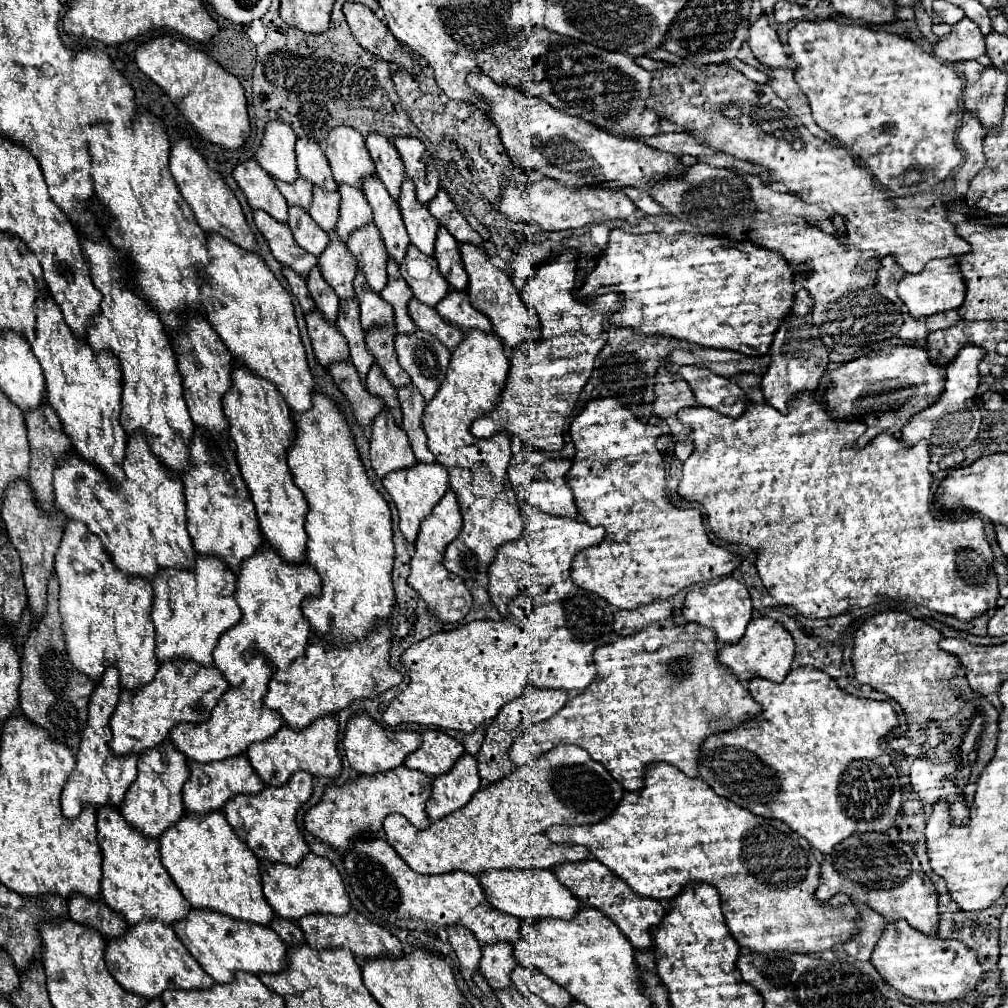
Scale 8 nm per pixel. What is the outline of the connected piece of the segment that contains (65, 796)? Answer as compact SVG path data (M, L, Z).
M107 667L89 699L89 719L87 719L87 727L83 729L83 735L81 735L77 767L73 769L73 773L69 775L69 779L61 791L61 807L63 807L63 815L67 819L75 819L85 805L93 805L93 807L121 805L129 785L137 779L137 759L139 757L133 753L127 757L117 757L109 749L109 741L111 741L109 717L115 711L117 701L119 701L119 671L115 667Z

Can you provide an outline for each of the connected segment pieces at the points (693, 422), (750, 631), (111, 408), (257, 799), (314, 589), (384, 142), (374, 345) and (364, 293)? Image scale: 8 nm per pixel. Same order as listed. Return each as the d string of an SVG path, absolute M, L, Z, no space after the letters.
M799 393L793 401L789 401L789 413L781 415L771 405L749 405L747 411L739 419L725 417L713 409L707 407L693 407L693 409L681 409L677 413L677 419L691 429L693 439L693 453L683 463L683 477L679 481L677 493L685 501L701 503L709 515L709 525L713 533L729 543L743 543L751 547L757 553L757 569L763 585L767 587L769 595L777 599L783 605L795 607L799 613L811 619L829 619L847 613L853 607L869 607L875 603L881 603L883 599L895 599L895 601L911 601L917 605L923 605L931 611L953 615L959 621L973 621L975 617L983 615L989 609L997 607L999 599L999 585L997 575L993 571L993 551L985 539L983 523L979 517L965 515L955 519L937 519L933 513L933 495L931 495L931 473L929 473L929 449L927 443L921 441L915 447L903 447L903 443L889 435L881 433L871 443L867 443L863 449L853 449L853 443L863 435L865 425L863 423L849 423L849 421L833 421L829 415L829 409L825 409L823 401L815 397L813 393Z
M771 617L751 619L751 623L747 625L747 631L741 637L741 641L737 641L733 645L719 645L719 661L725 663L727 667L731 667L733 673L743 683L751 681L753 677L763 677L763 679L781 683L791 669L793 653L795 653L793 637L789 635L789 631L781 623L777 623Z
M53 297L37 301L35 315L37 325L31 347L43 367L47 399L63 423L63 431L71 439L79 457L97 465L113 481L125 481L121 463L125 459L127 433L119 423L121 367L117 365L117 357L113 357L113 353L93 353L87 339L75 337Z
M297 771L289 781L281 787L267 785L263 791L255 795L235 795L227 801L223 807L223 813L233 827L233 831L247 843L247 847L259 857L275 863L287 863L287 865L299 865L301 857L309 853L309 845L303 839L303 833L297 827L295 815L297 809L309 799L313 783L311 775Z
M263 539L261 549L253 557L247 557L237 573L235 597L243 613L241 621L237 623L239 627L227 629L213 651L215 667L221 669L221 673L229 681L229 687L239 687L243 683L247 659L255 653L263 653L275 669L291 665L301 653L305 653L311 627L301 613L301 601L309 593L317 595L319 591L321 579L309 563L285 563L269 545L269 541Z
M369 133L365 139L367 139L367 149L371 153L371 159L375 163L377 175L385 183L389 195L397 199L399 187L405 179L405 165L401 165L401 157L395 145L381 133Z
M393 321L393 325L387 325L385 329L373 329L373 333L367 333L367 347L371 349L375 363L381 365L387 379L395 387L405 387L411 381L409 381L409 375L397 363L397 355L395 355L395 347L393 347L395 335L397 335L395 321Z
M357 269L355 277L355 295L361 305L361 325L369 331L373 325L387 325L393 321L393 307L381 299L379 293L373 293L369 285L365 285L365 275Z

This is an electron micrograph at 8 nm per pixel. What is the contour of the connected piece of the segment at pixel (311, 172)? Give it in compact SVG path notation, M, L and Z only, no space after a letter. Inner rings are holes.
M299 137L295 153L297 153L297 171L301 177L309 179L311 183L327 191L337 191L337 183L329 173L329 163L325 161L325 153L321 151L319 143L309 141L307 137Z

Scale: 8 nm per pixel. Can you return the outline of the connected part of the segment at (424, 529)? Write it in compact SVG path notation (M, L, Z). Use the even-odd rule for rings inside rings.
M447 489L445 497L435 505L433 513L421 523L415 551L411 557L411 573L407 577L407 583L427 601L431 613L441 621L441 623L455 623L461 621L467 611L471 609L471 593L467 589L467 585L457 579L453 573L449 573L443 567L443 553L445 547L459 535L461 531L461 511L459 511L459 503L457 503L457 495L453 495L451 489Z

